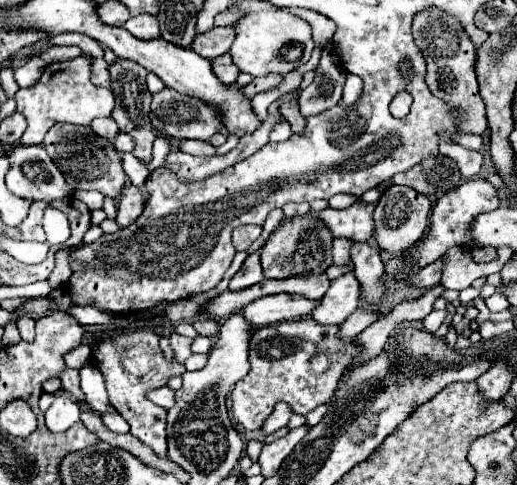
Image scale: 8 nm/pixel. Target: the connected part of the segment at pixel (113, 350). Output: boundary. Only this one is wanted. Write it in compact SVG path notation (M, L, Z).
M134 331L120 332L115 338L111 338L109 333L103 334L100 342L96 342L96 350L92 354L94 356L92 364L102 372L104 380L106 380L106 390L108 390L110 402L128 420L130 434L136 436L138 440L142 440L144 444L148 444L158 456L166 458L166 410L156 406L156 404L152 404L146 398L146 390L166 386L172 376L182 376L186 372L186 368L176 358L172 358L172 360L164 358L164 366L158 366L158 370L154 370L150 374L150 378L132 380L130 374L124 374L122 364L120 364L120 350L124 350L124 346L128 344L128 338L130 338L132 332Z

